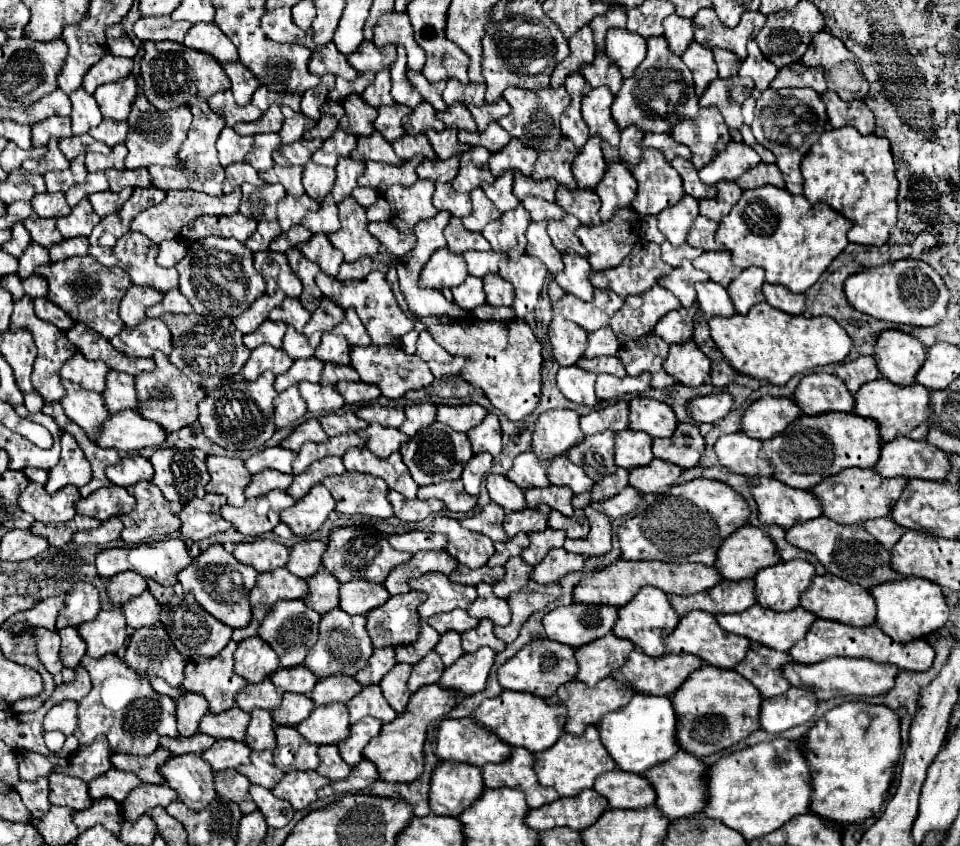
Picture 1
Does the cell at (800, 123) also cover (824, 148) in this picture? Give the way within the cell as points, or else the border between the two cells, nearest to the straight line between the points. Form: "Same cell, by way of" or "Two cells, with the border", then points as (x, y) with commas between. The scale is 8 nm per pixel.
Two cells, with the border (802, 195), (803, 176), (800, 164), (803, 163), (804, 156), (807, 156), (808, 150), (812, 148), (829, 127)

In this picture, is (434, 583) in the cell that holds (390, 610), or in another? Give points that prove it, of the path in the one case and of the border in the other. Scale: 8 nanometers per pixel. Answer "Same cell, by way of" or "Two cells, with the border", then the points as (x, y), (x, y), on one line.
Two cells, with the border (411, 589), (424, 592), (424, 594), (426, 594), (426, 601), (424, 603), (421, 603), (418, 609), (421, 620)

